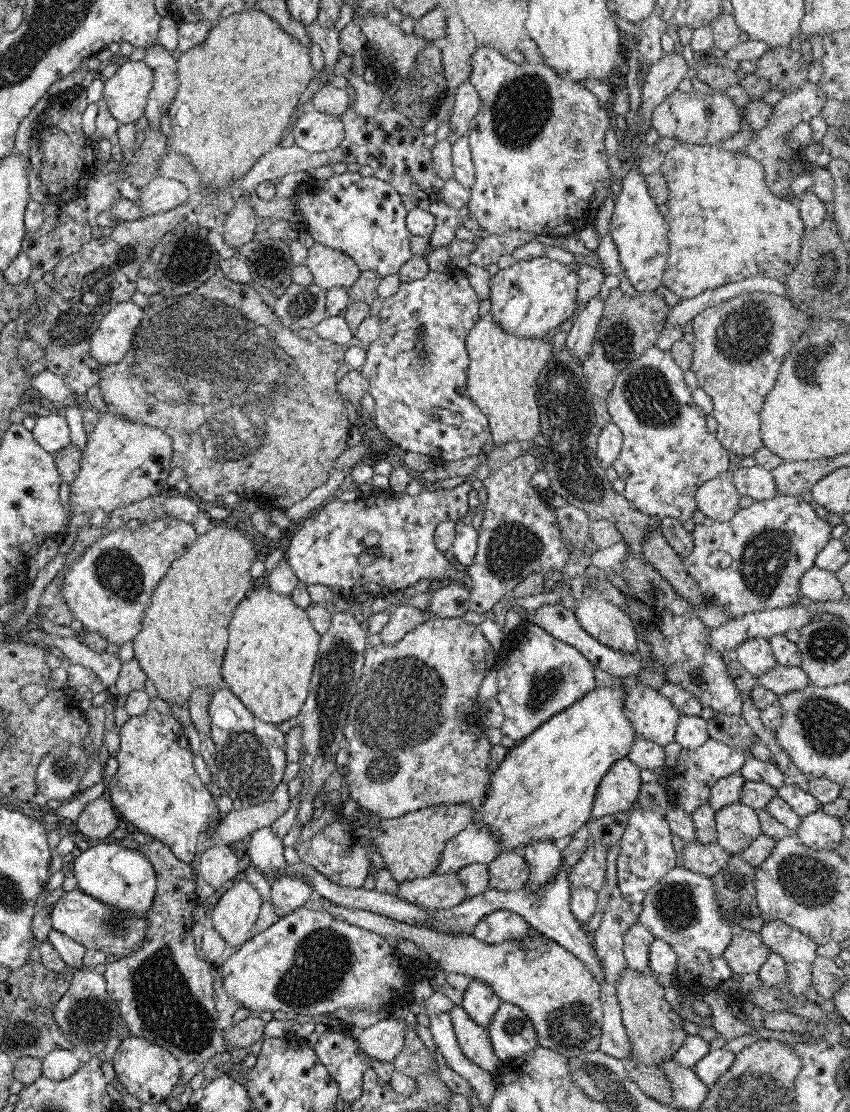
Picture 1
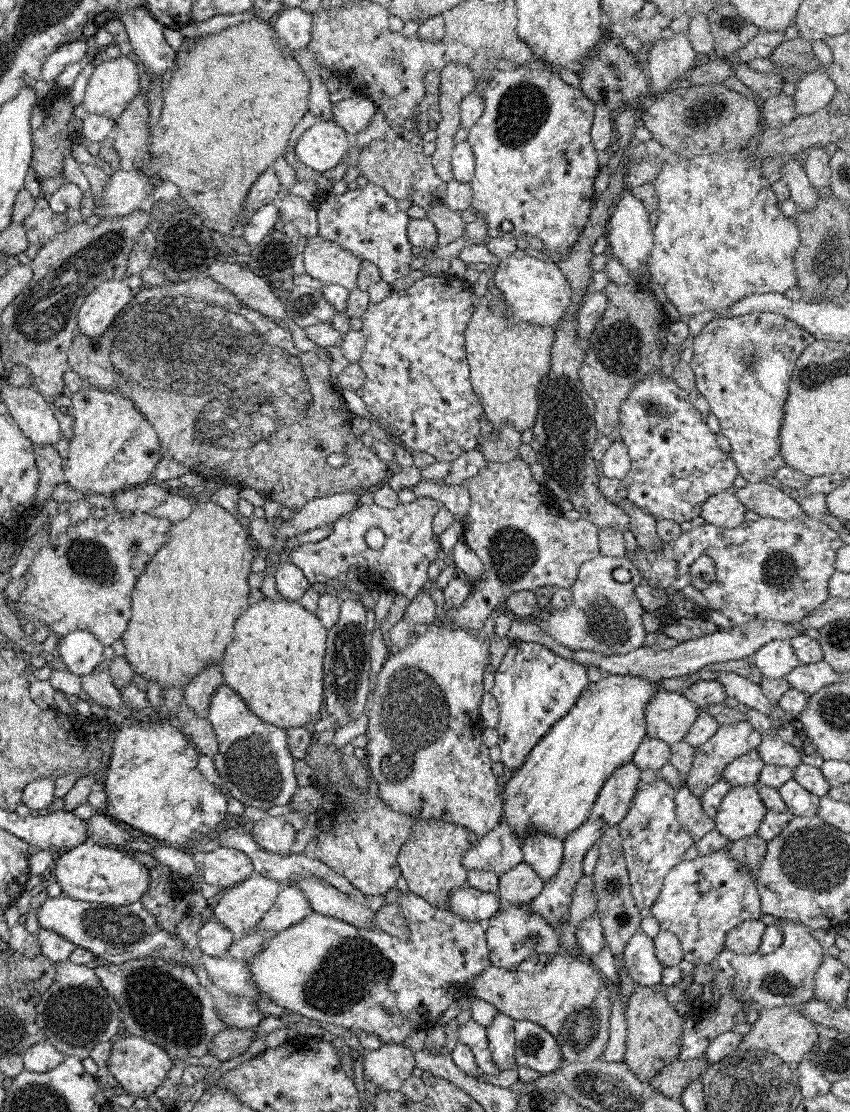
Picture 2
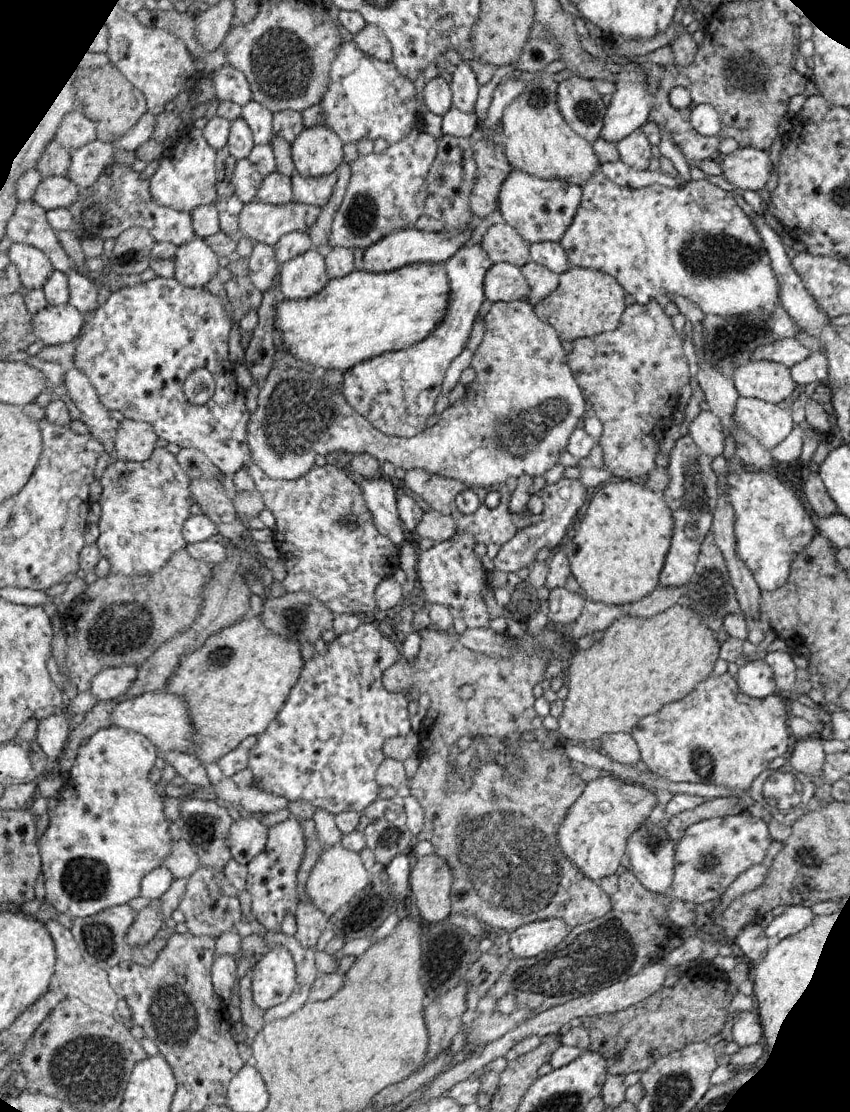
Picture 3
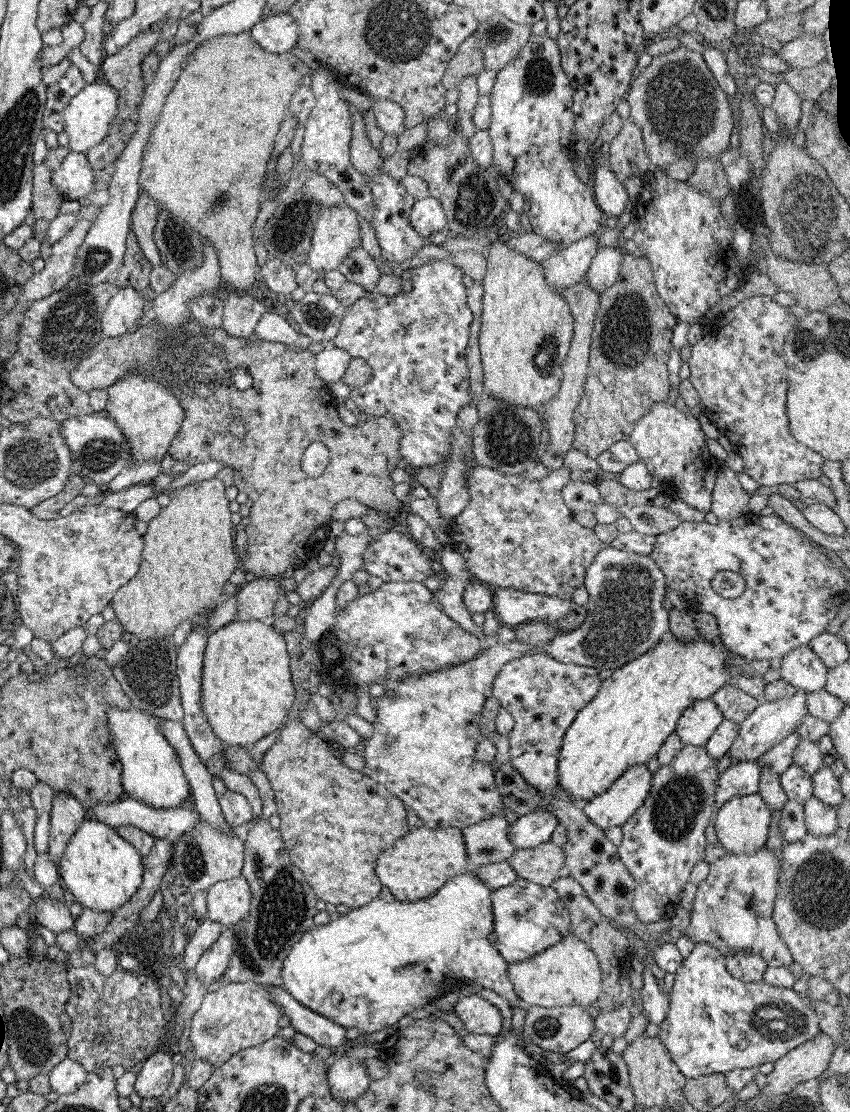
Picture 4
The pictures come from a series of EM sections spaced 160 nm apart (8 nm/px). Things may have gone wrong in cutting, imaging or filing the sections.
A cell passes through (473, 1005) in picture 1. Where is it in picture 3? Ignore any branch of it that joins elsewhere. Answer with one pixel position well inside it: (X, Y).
(628, 109)

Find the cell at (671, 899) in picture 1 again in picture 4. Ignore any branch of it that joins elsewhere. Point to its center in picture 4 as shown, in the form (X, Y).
(735, 907)

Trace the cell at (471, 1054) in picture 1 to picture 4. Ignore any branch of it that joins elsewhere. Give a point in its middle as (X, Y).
(482, 1018)

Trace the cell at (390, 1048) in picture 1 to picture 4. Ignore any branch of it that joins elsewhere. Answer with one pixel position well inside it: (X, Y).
(349, 1079)

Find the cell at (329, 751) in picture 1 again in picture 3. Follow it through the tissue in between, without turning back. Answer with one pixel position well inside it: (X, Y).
(561, 503)

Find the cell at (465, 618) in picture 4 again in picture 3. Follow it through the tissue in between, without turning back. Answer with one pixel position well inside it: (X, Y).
(436, 527)

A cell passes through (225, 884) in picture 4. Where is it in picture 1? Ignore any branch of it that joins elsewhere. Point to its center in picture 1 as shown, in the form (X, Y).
(235, 916)

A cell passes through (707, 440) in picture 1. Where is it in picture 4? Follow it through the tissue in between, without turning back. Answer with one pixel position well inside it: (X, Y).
(673, 445)

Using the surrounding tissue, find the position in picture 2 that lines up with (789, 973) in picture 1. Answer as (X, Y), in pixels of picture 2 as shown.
(789, 954)

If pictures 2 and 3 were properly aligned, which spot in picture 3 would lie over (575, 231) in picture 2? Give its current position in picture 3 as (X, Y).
(100, 746)

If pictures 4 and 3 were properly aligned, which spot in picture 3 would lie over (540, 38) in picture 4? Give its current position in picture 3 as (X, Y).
(58, 911)

